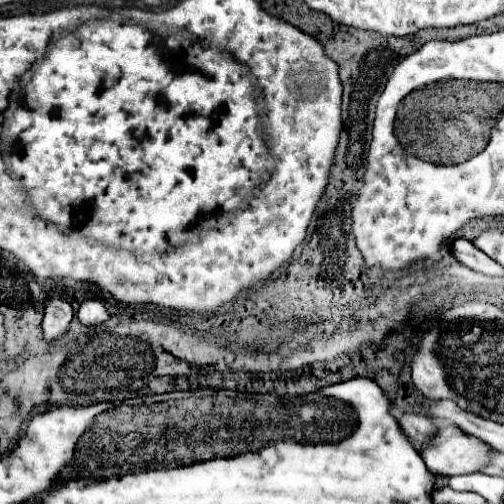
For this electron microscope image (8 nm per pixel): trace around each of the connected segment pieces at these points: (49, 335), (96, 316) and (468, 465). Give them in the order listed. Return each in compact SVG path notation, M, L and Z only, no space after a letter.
M51 295L45 305L43 317L43 337L47 343L55 343L69 331L69 323L73 319L73 309L59 295Z
M89 297L81 303L81 307L77 311L77 319L83 327L95 327L95 325L101 325L109 319L109 311L101 299Z
M455 425L439 427L431 445L421 447L421 457L435 475L463 475L481 471L489 465L491 453L491 445L463 433Z

